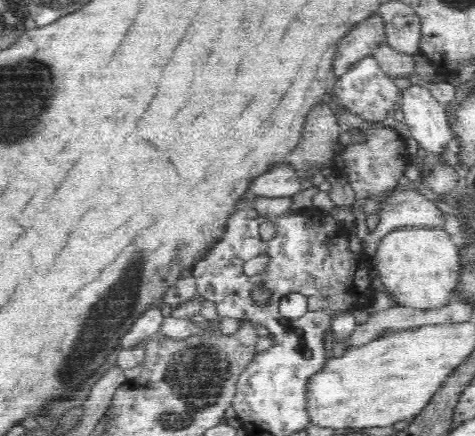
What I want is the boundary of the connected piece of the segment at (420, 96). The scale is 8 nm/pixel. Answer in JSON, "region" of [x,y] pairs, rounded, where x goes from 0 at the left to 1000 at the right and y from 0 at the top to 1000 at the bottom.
{"region":[[[869,200],[848,209],[848,227],[840,236],[853,261],[851,284],[865,303],[865,317],[878,323],[907,367],[926,374],[941,328],[952,323],[945,278],[937,271],[941,241],[918,232],[891,200]]]}

